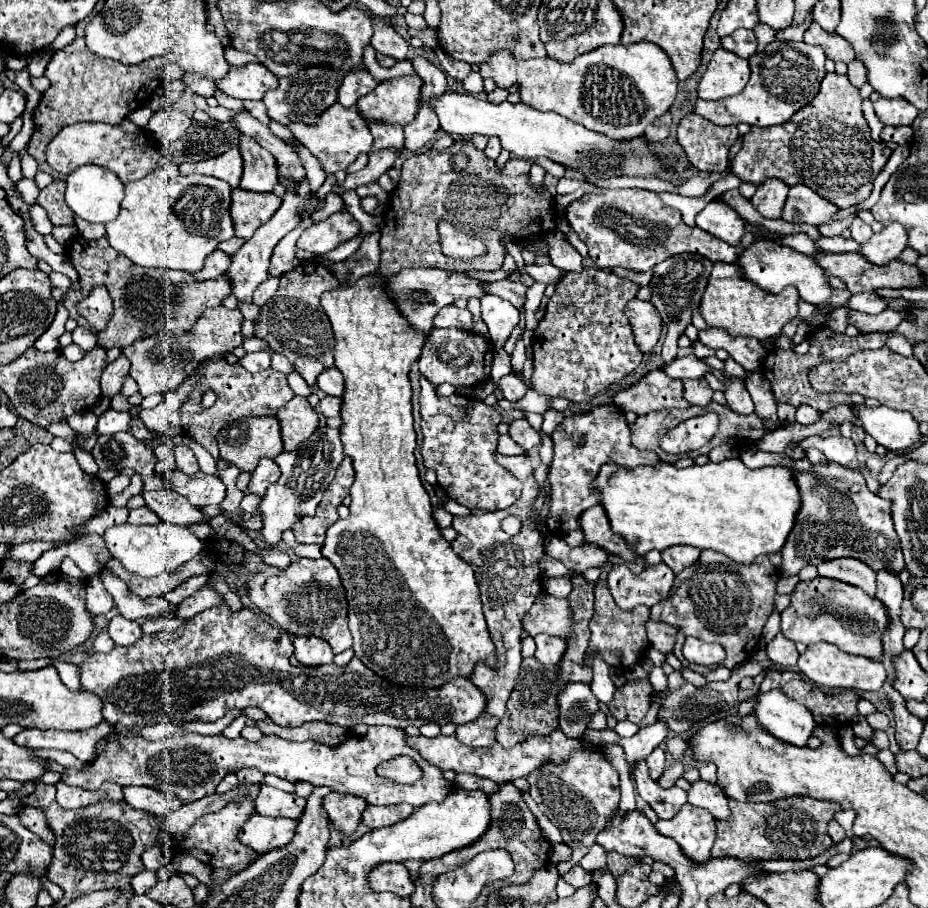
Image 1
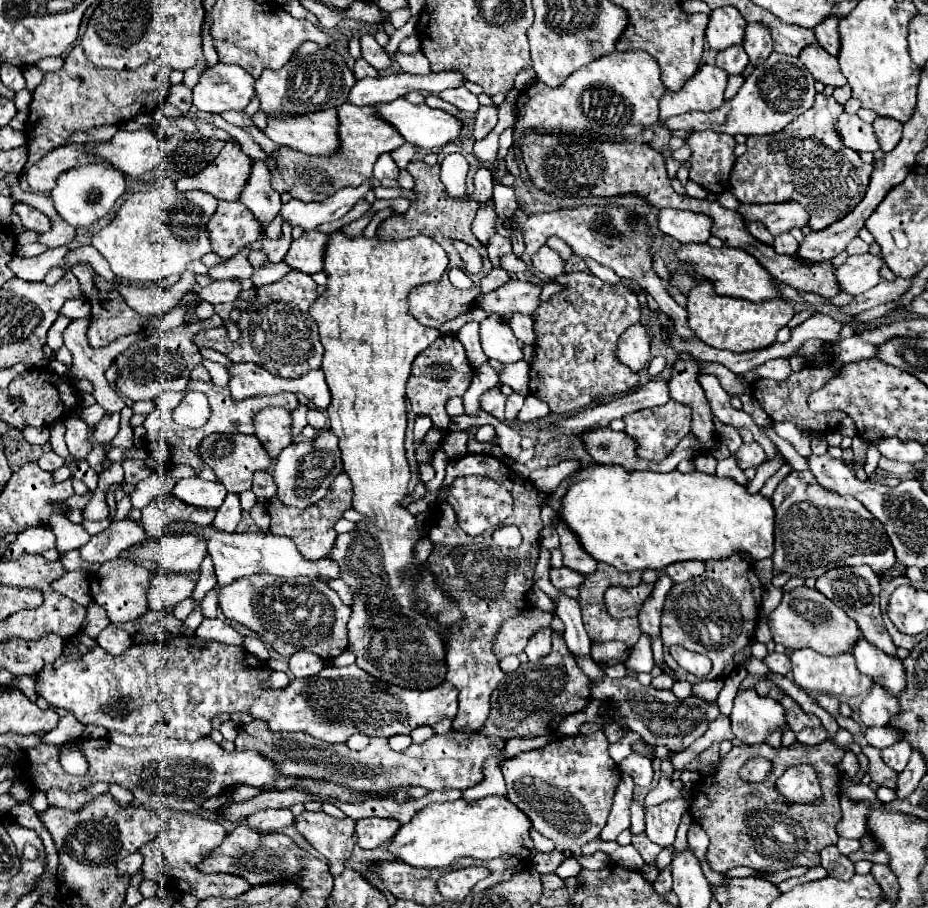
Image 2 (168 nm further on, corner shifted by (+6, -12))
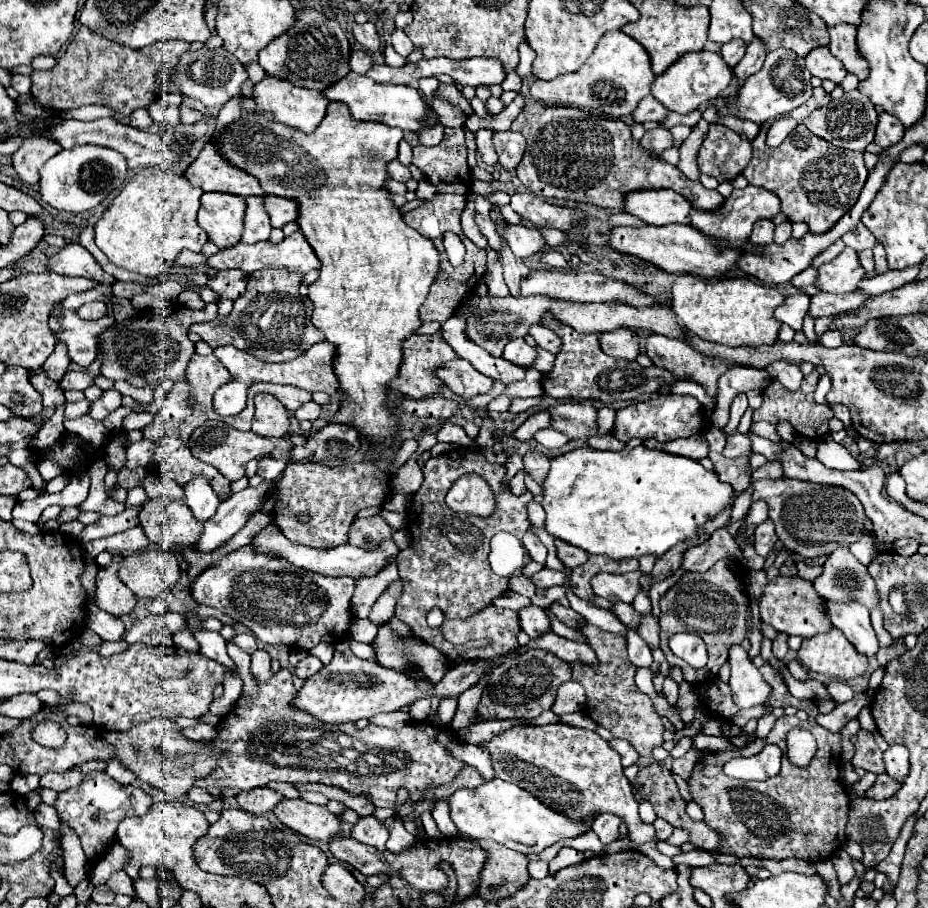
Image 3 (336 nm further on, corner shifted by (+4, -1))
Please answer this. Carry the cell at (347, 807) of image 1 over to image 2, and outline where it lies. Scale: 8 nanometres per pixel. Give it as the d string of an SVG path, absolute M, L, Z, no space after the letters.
M303 812L295 818L295 830L327 858L331 874L339 876L345 870L345 860L351 858L355 822L345 818L337 820L325 812Z

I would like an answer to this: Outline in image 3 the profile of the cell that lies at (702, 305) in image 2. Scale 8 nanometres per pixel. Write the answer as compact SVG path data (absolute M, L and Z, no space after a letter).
M683 275L673 283L671 293L671 305L679 321L705 341L715 341L731 347L771 345L777 341L781 323L775 319L775 309L785 301L785 297L775 287L759 285L743 277L725 277L715 283L691 283L691 277Z

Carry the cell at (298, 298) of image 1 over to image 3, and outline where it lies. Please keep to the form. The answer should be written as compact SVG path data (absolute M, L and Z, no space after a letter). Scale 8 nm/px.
M261 269L251 273L247 291L235 299L233 311L225 319L213 319L209 323L191 325L191 333L201 335L213 349L221 345L233 345L257 359L269 363L283 363L299 357L311 345L323 341L323 333L311 323L313 305L299 293L303 273L291 273L287 269Z

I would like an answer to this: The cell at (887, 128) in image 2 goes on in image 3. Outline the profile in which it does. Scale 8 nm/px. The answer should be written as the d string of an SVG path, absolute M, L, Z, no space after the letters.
M879 113L879 123L877 123L877 133L875 133L875 143L879 147L891 147L903 137L903 125L899 125L899 119L889 115L889 113Z

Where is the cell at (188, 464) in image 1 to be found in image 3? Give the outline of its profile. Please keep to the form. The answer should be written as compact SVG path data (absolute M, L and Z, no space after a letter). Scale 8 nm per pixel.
M195 477L195 481L187 481L187 485L181 487L185 491L185 503L197 519L207 521L215 515L219 497L215 497L211 485L207 485L207 477Z

